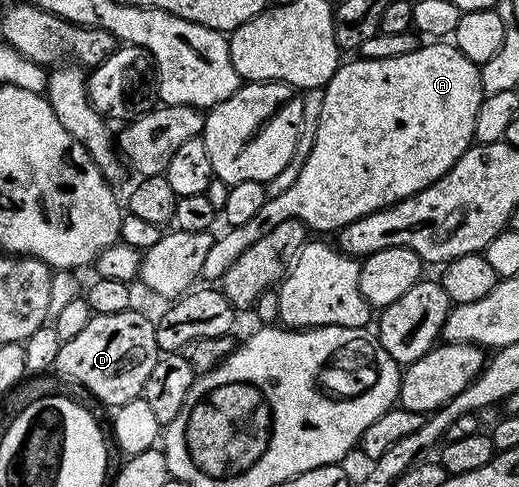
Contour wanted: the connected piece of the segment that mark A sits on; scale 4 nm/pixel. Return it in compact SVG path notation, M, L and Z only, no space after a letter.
M424 44L406 56L394 56L390 60L370 60L357 57L356 62L345 61L323 87L322 116L318 116L318 132L314 136L314 148L298 172L298 180L286 188L284 194L269 197L263 208L241 226L228 226L221 238L212 243L210 252L200 269L200 278L218 280L257 240L266 232L278 228L286 220L296 218L309 231L335 232L346 224L370 212L401 202L404 198L422 192L434 180L446 176L450 168L474 142L474 120L478 120L478 108L484 99L480 83L480 68L466 60L462 52L452 44Z

